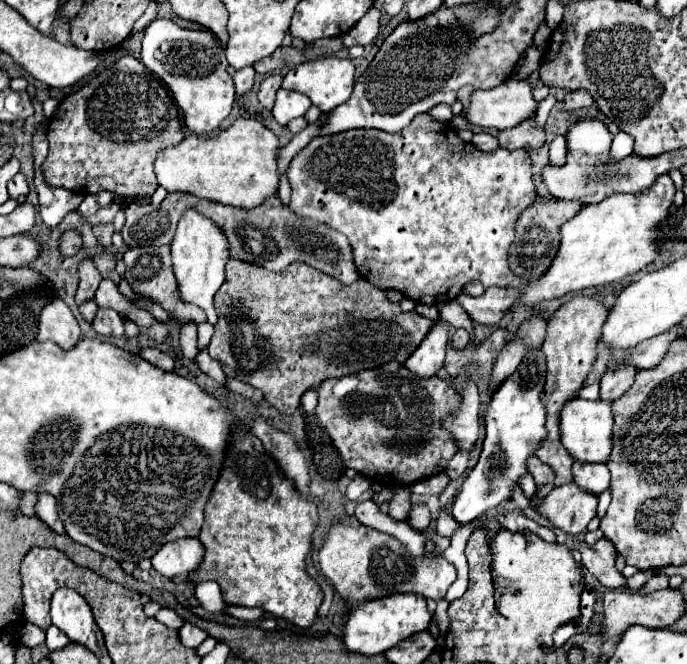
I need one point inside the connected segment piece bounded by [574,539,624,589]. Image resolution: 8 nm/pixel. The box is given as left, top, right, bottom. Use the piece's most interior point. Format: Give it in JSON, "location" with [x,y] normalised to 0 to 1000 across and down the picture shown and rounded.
{"location":[870,840]}

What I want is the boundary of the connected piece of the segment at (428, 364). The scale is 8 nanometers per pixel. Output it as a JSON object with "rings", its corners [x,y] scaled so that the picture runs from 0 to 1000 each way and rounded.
{"rings":[[[635,480],[608,520],[608,526],[591,541],[588,550],[608,562],[611,568],[629,568],[646,550],[646,532],[652,520],[652,489],[643,480]]]}

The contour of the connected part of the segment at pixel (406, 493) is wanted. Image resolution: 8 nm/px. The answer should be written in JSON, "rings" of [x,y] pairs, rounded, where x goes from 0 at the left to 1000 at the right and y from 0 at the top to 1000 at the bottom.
{"rings":[[[574,736],[576,745],[565,758],[565,776],[576,785],[588,785],[597,773],[597,736]]]}

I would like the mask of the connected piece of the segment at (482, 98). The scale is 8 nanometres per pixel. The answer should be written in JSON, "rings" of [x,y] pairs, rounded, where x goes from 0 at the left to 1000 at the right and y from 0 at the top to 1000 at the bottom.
{"rings":[[[777,107],[774,113],[769,113],[766,119],[757,119],[757,122],[742,119],[742,122],[734,122],[731,128],[725,128],[719,134],[710,134],[710,137],[690,137],[687,146],[684,146],[684,167],[678,167],[672,173],[684,185],[707,191],[707,194],[710,191],[719,191],[719,194],[751,191],[751,188],[763,185],[766,179],[774,179],[774,173],[783,164],[783,152],[774,143],[774,137],[783,128],[783,122],[786,122],[786,113]]]}

